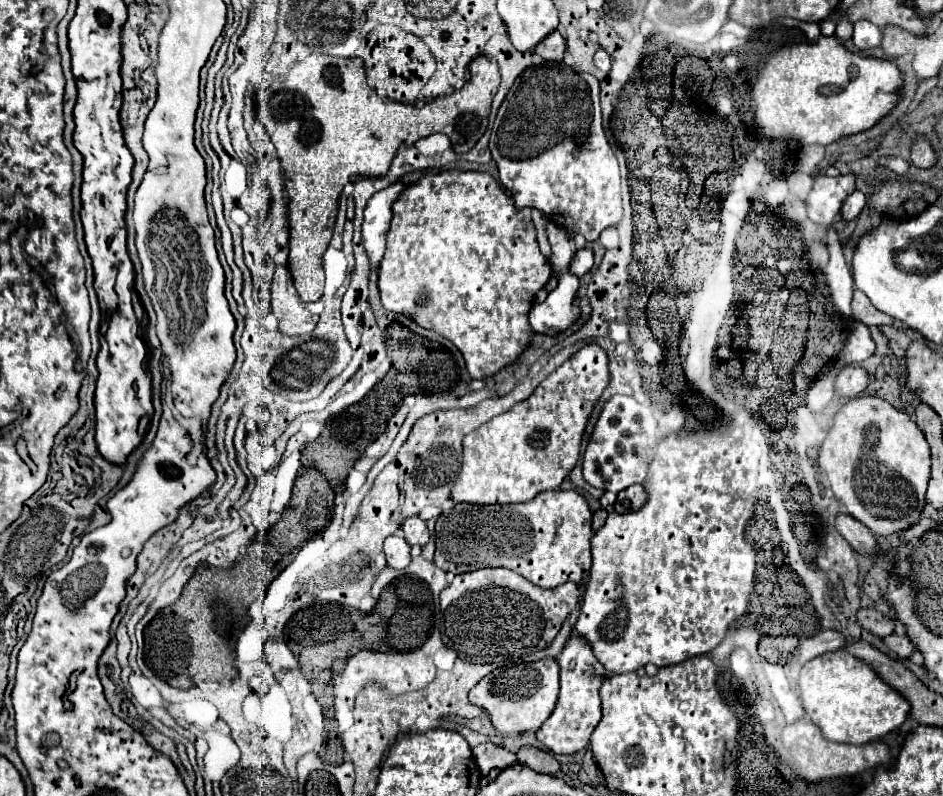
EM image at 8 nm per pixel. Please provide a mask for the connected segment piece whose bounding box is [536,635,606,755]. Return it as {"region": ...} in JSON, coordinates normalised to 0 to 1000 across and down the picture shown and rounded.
{"region":[[[611,798],[604,800],[594,828],[594,876],[590,891],[568,918],[568,928],[581,943],[585,943],[587,948],[609,948],[624,938],[626,923],[638,901],[634,868],[638,863],[641,851],[643,840],[638,838],[638,833],[634,833],[634,828],[630,828],[630,820],[626,818],[624,808],[619,808],[619,803],[613,803]]]}

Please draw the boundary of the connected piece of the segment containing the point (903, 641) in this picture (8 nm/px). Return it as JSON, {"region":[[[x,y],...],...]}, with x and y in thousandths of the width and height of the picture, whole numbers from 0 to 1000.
{"region":[[[946,795],[946,798],[937,800],[937,808],[940,808],[952,825],[957,825],[957,828],[965,825],[965,823],[971,818],[971,813],[969,813],[969,808],[967,808],[967,803],[965,803],[963,798],[950,798],[950,795]]]}

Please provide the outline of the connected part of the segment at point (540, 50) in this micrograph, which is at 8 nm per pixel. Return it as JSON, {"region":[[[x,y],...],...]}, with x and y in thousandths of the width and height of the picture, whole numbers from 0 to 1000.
{"region":[[[587,39],[583,49],[577,49],[575,54],[571,54],[571,59],[566,62],[566,67],[573,69],[577,77],[596,77],[598,64],[600,64],[600,52],[592,39]]]}

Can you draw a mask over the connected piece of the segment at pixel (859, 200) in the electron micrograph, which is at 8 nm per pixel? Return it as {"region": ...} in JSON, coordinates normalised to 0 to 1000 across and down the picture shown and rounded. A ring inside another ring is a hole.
{"region":[[[906,240],[901,247],[895,250],[889,270],[893,273],[893,278],[901,280],[901,278],[906,278],[912,270],[912,265],[916,263],[916,258],[918,258],[918,245],[912,242],[912,240]]]}

